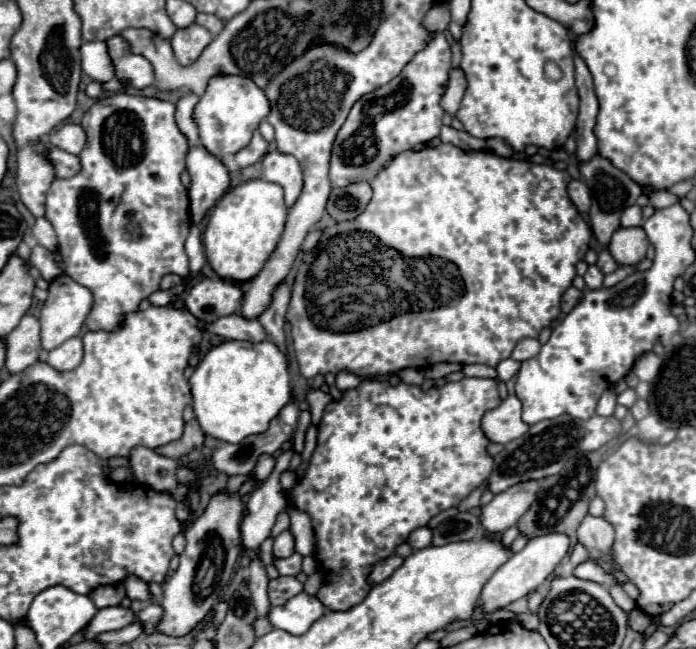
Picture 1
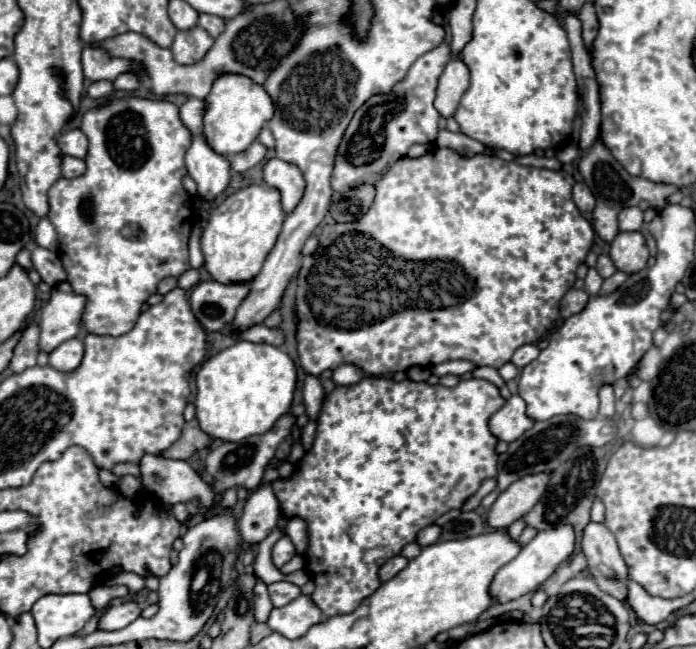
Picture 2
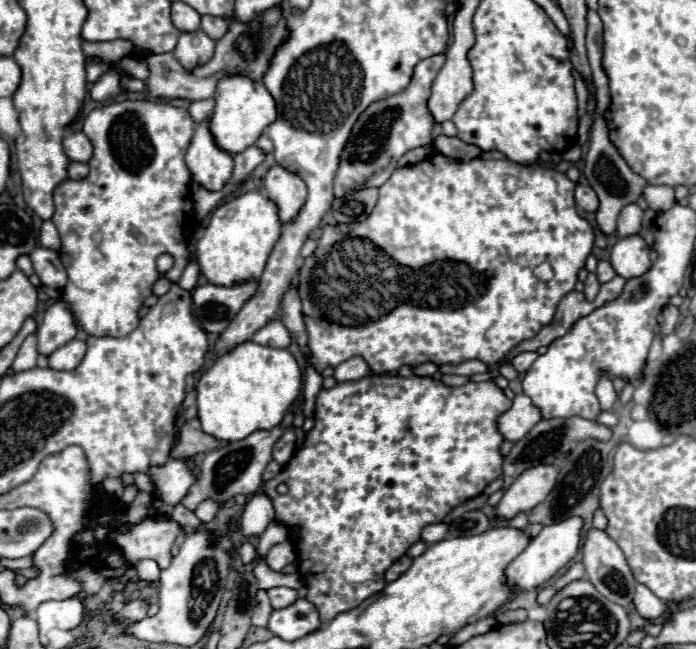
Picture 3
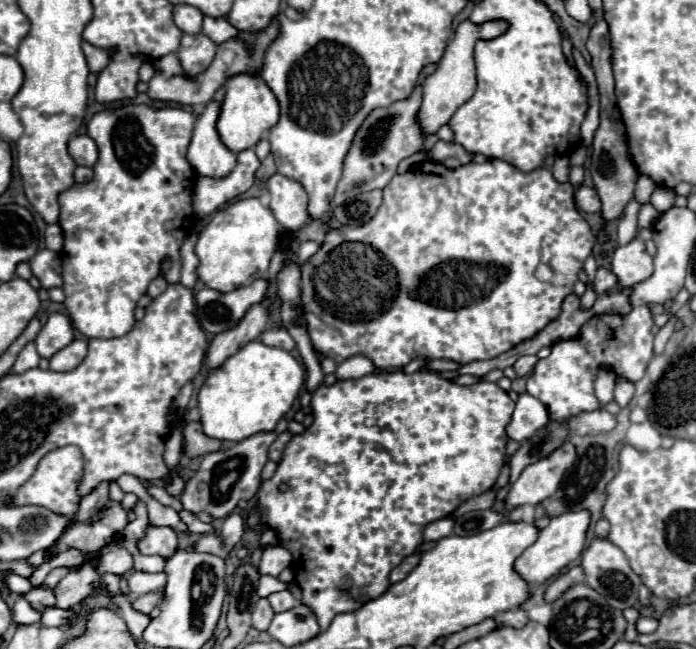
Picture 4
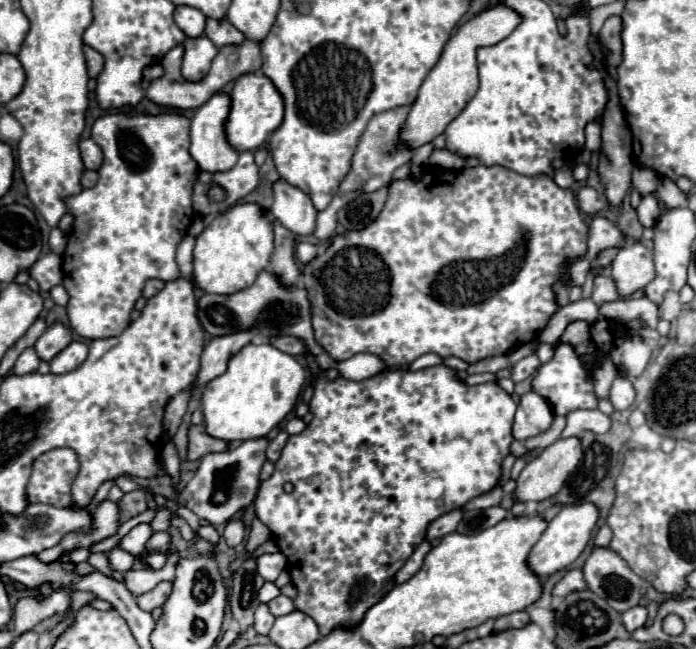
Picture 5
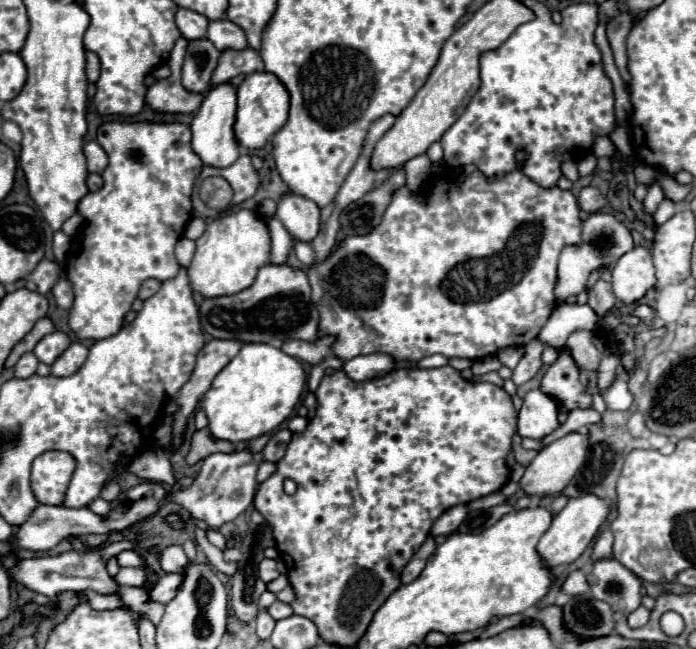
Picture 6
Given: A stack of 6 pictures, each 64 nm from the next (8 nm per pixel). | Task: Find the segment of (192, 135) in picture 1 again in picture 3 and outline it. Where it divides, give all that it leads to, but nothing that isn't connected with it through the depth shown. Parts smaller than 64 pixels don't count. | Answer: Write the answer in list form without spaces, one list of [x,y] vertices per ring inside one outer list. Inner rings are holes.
[[[208,98],[208,100],[200,100],[200,102],[192,102],[188,112],[190,112],[194,122],[202,122],[202,120],[208,118],[212,108],[214,108],[214,98]]]

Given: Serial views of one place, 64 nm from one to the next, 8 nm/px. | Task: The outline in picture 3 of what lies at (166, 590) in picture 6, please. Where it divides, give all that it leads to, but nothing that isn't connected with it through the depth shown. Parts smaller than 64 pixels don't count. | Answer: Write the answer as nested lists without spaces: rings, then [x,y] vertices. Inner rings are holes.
[[[130,600],[130,602],[126,602],[124,608],[120,610],[118,620],[124,622],[124,624],[130,624],[130,622],[134,622],[134,620],[142,620],[142,618],[146,618],[148,608],[150,608],[150,604],[148,604],[146,600]]]

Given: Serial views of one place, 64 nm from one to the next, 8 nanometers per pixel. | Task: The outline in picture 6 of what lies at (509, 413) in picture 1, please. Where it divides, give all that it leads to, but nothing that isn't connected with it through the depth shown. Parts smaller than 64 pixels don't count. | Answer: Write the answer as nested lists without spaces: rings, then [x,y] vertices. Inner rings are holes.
[[[540,388],[530,390],[524,396],[524,404],[518,416],[518,432],[528,438],[542,438],[560,428],[560,404]]]

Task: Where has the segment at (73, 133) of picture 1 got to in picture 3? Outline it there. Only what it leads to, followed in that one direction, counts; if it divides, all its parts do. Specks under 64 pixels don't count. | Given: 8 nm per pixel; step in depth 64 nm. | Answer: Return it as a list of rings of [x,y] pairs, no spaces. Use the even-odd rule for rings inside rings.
[[[82,132],[68,134],[62,144],[64,144],[66,156],[68,156],[70,160],[74,160],[74,162],[88,164],[88,160],[92,158],[92,142],[90,142]]]

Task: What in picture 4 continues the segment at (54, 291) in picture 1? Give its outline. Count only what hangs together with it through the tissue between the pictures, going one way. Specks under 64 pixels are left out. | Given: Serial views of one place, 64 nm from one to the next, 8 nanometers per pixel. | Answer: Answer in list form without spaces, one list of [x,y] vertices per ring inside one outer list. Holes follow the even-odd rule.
[[[52,314],[42,326],[36,342],[36,350],[42,358],[52,358],[58,350],[68,346],[74,340],[74,328],[64,314]]]

